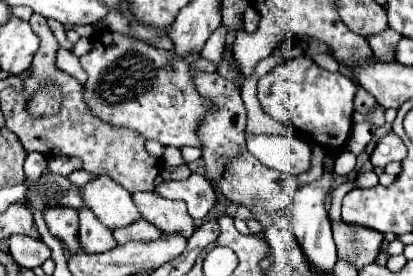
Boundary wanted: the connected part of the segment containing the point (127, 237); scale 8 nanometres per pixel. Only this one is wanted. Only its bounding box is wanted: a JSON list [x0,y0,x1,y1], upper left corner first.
[112,219,162,243]

